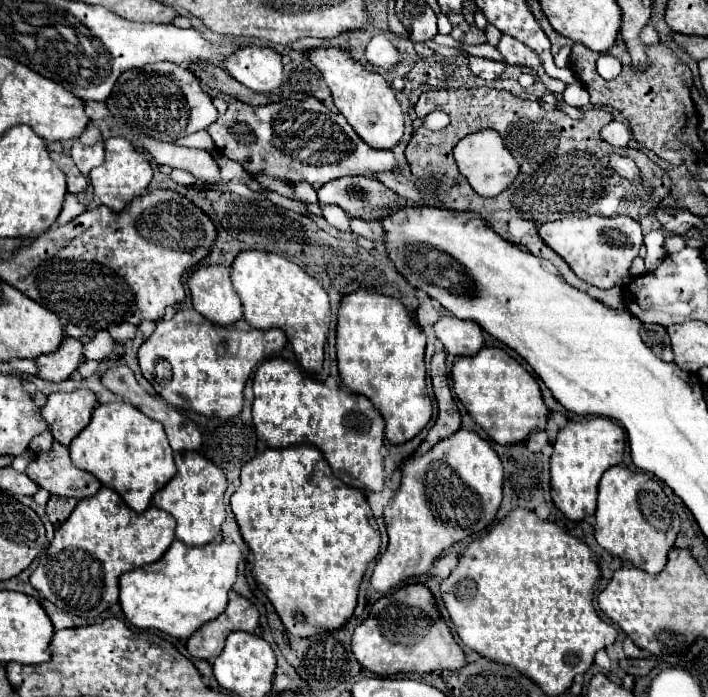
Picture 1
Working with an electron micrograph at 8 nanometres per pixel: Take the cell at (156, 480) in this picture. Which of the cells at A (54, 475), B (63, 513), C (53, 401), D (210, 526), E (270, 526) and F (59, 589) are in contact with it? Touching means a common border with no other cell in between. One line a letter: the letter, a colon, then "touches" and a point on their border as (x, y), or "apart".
A: touches (83, 470)
B: apart
C: touches (85, 427)
D: touches (169, 481)
E: apart
F: touches (125, 501)

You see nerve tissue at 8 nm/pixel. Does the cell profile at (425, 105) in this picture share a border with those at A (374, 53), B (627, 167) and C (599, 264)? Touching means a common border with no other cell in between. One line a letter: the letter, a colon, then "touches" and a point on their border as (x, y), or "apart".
A: apart
B: touches (619, 173)
C: touches (565, 260)

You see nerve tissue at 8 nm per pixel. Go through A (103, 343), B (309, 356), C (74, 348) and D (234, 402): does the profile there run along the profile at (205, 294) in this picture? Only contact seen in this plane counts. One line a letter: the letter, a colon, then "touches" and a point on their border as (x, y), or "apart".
A: apart
B: touches (236, 293)
C: apart
D: touches (217, 323)

